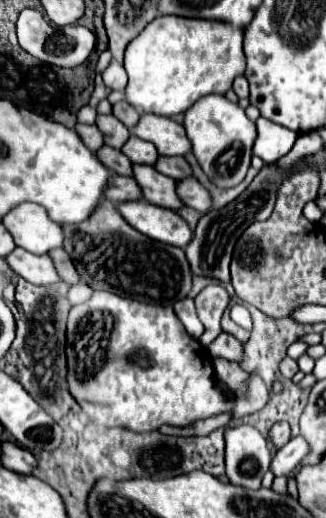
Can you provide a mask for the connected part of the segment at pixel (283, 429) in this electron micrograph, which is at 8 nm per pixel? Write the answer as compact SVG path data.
M279 421L269 429L269 443L275 449L281 449L281 445L289 443L291 439L291 431L289 431L289 423L287 421Z

